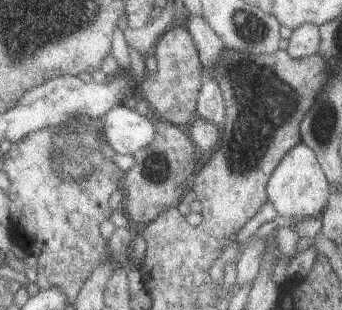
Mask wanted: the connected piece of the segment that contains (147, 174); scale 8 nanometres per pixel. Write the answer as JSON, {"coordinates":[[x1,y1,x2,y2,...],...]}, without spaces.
{"coordinates":[[153,120,154,138,132,154,135,163,122,174,120,189,123,193,121,210,133,224,147,224,169,206,179,205,186,190,185,180,198,167,193,158,195,148,188,140,185,130,163,120]]}

